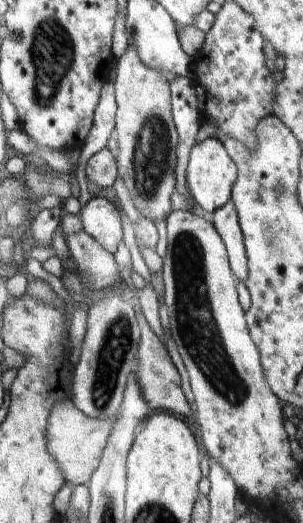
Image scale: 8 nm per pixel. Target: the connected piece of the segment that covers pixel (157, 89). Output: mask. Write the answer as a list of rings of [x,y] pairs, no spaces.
[[[127,45],[126,52],[117,59],[114,77],[117,102],[114,138],[118,142],[114,155],[117,173],[124,180],[142,217],[153,223],[162,222],[173,211],[170,198],[175,192],[179,142],[172,114],[170,82],[162,76],[162,72],[142,64],[136,49]]]

